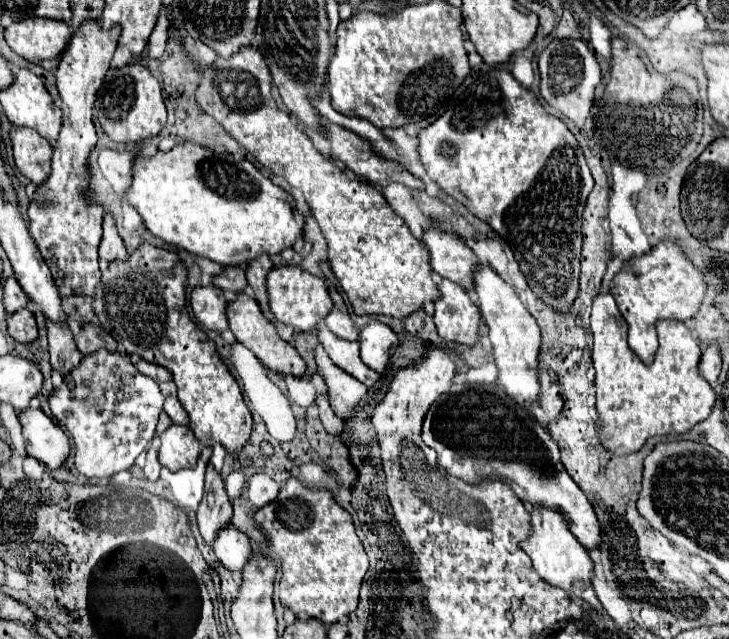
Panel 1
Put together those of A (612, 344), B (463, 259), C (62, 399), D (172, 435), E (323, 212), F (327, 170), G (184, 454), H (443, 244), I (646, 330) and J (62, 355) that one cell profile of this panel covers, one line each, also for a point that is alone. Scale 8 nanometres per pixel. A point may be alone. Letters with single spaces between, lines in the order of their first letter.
A
B H
C
D G
E F
I
J

